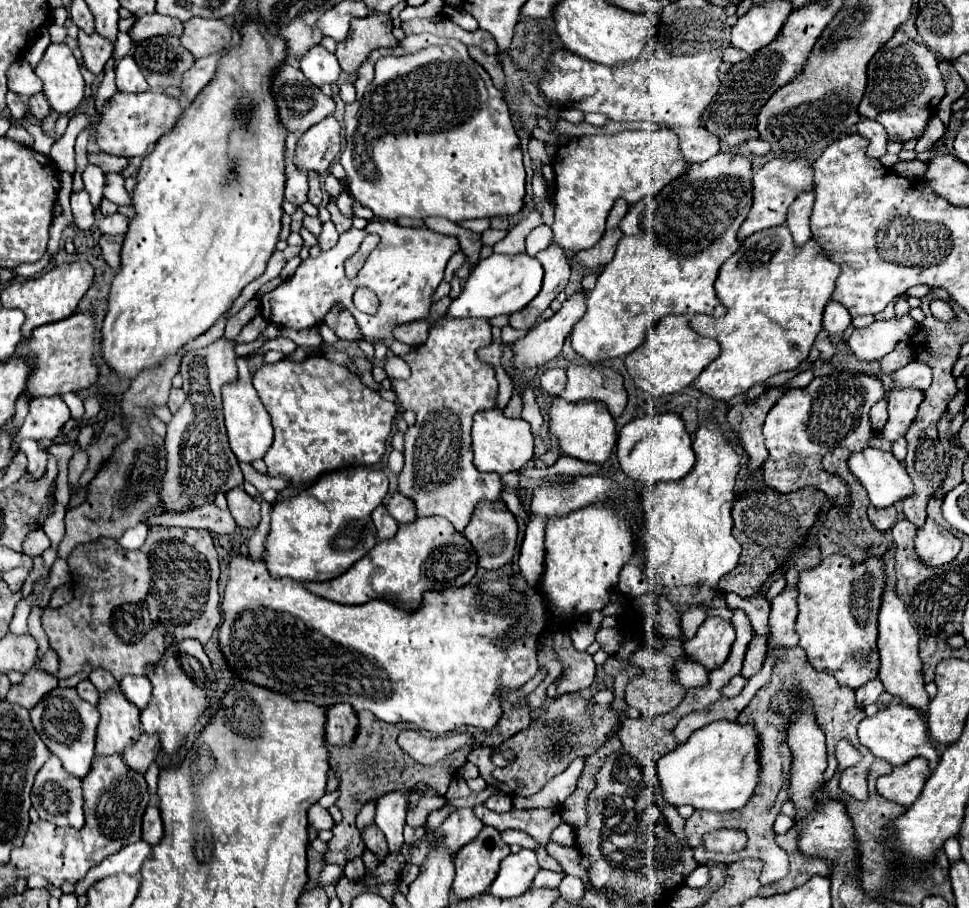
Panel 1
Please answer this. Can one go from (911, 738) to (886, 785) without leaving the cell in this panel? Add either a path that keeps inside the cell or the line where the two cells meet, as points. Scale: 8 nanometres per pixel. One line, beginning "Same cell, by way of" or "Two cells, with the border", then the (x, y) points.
Two cells, with the border (894, 767), (902, 766), (913, 758), (925, 757), (929, 761), (932, 771)

